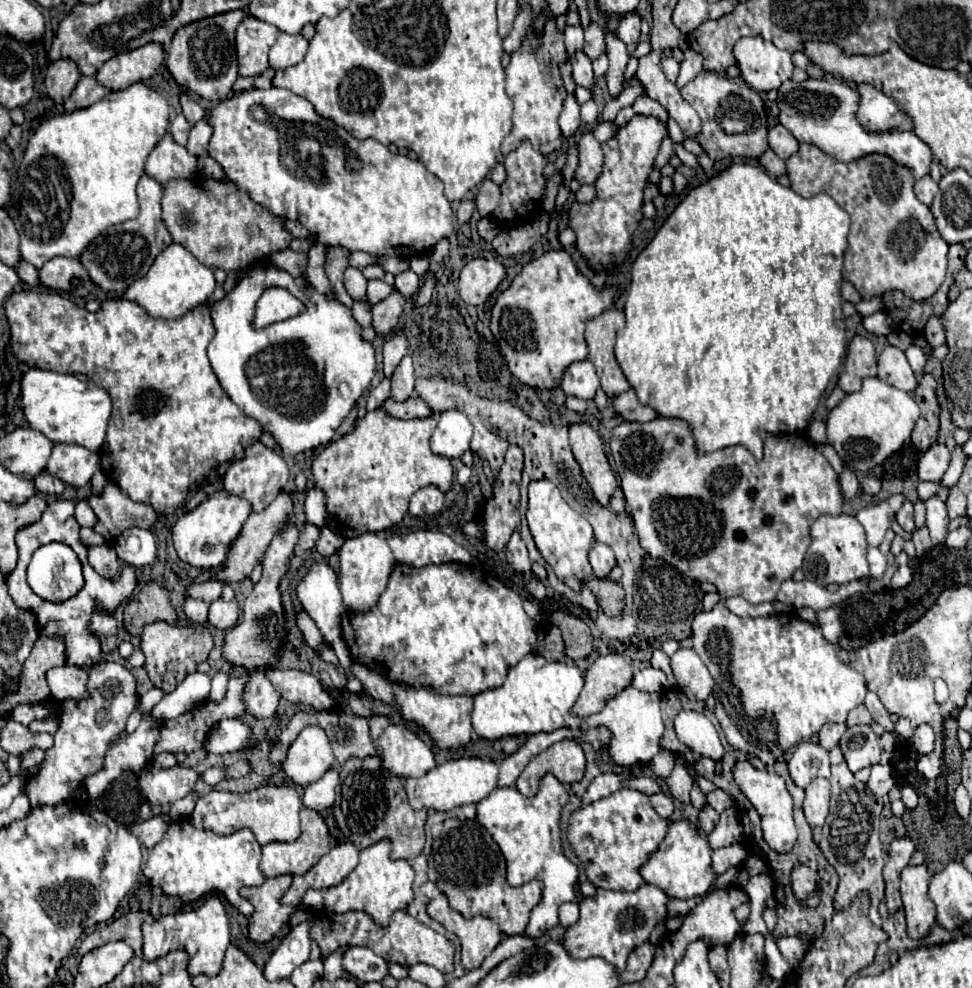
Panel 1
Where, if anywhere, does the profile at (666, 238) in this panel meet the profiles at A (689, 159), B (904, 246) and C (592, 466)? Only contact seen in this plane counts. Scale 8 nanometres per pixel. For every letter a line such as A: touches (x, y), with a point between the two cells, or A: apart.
A: apart
B: touches (839, 207)
C: apart

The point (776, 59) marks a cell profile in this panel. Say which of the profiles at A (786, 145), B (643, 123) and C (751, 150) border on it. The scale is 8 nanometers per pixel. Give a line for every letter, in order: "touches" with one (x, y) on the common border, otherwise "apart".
A: apart
B: apart
C: touches (751, 86)

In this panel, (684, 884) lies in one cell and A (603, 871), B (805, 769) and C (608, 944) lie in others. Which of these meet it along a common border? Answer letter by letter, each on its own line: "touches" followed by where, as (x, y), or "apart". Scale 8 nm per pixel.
A: touches (651, 855)
B: apart
C: touches (659, 887)

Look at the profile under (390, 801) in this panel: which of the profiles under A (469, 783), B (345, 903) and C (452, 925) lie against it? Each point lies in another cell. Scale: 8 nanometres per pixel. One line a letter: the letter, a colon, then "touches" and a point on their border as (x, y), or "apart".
A: touches (409, 802)
B: touches (390, 851)
C: apart

